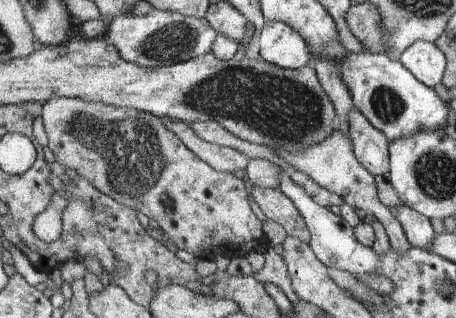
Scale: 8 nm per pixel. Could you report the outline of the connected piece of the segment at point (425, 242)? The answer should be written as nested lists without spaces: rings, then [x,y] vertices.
[[[404,204],[398,205],[396,210],[396,218],[400,221],[411,246],[430,252],[437,235],[432,229],[430,219]]]

